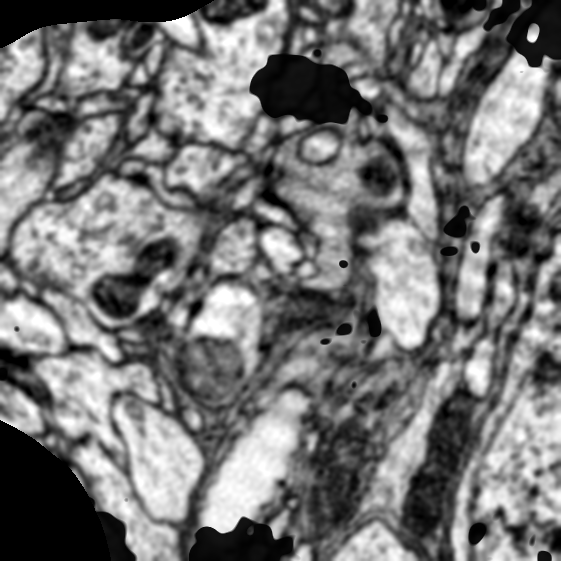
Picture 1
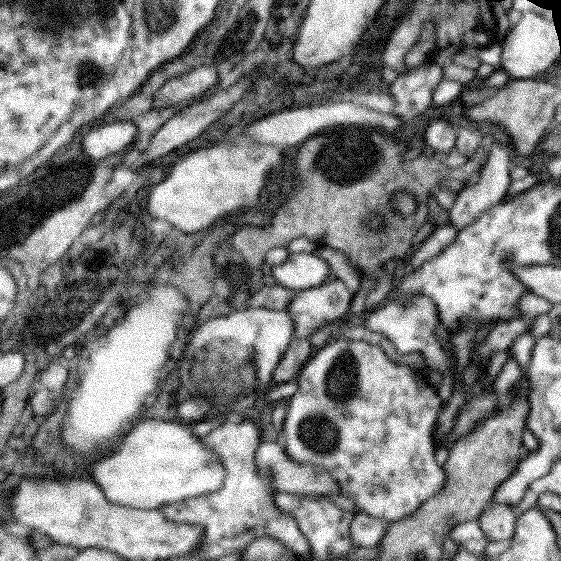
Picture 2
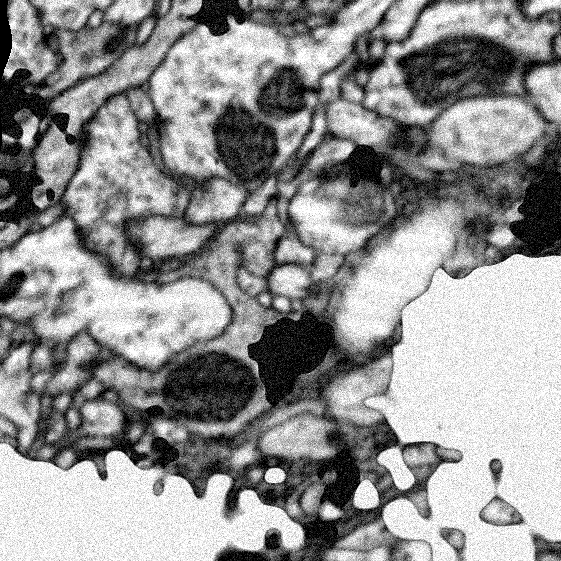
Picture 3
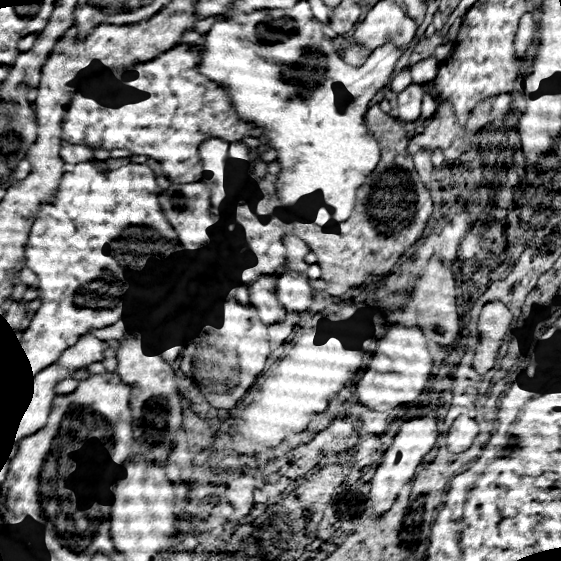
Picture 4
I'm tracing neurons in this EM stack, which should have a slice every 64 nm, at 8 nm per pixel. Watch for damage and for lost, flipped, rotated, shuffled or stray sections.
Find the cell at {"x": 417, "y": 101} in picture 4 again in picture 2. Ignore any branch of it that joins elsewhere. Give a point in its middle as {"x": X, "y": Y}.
{"x": 440, "y": 136}

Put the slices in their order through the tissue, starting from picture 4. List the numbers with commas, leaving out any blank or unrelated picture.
4, 3, 2, 1

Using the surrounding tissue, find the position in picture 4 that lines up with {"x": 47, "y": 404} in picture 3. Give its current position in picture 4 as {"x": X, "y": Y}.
{"x": 394, "y": 59}

